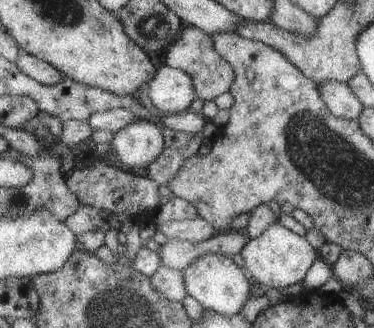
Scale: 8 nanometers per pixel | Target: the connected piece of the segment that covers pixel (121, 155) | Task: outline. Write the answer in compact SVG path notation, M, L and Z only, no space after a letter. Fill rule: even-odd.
M135 119L130 125L112 134L113 150L124 167L140 172L163 147L161 129L151 122Z

